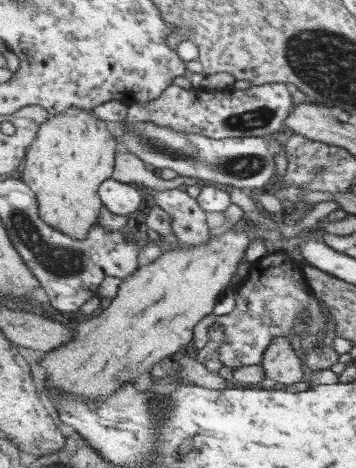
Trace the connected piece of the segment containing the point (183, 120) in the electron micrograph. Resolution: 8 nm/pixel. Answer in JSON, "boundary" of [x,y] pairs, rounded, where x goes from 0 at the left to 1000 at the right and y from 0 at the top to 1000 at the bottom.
{"boundary":[[[798,177],[711,182],[699,190],[640,186],[624,194],[573,194],[567,188],[520,192],[483,182],[410,224],[365,224],[343,274],[351,280],[385,271],[396,261],[427,259],[444,269],[478,271],[508,284],[570,286],[612,299],[730,293],[787,278],[826,235],[826,209]]]}

